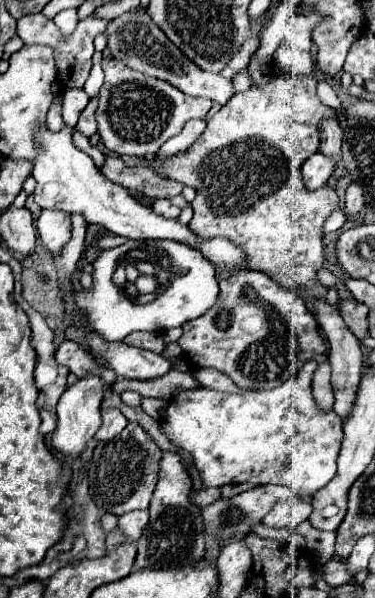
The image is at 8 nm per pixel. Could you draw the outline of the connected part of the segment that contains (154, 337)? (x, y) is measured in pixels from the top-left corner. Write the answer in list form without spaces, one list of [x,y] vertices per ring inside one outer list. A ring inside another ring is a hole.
[[[131,333],[129,337],[123,339],[123,343],[125,343],[125,345],[139,347],[139,349],[153,351],[153,353],[161,353],[161,351],[165,349],[163,337],[157,335],[157,333]]]

